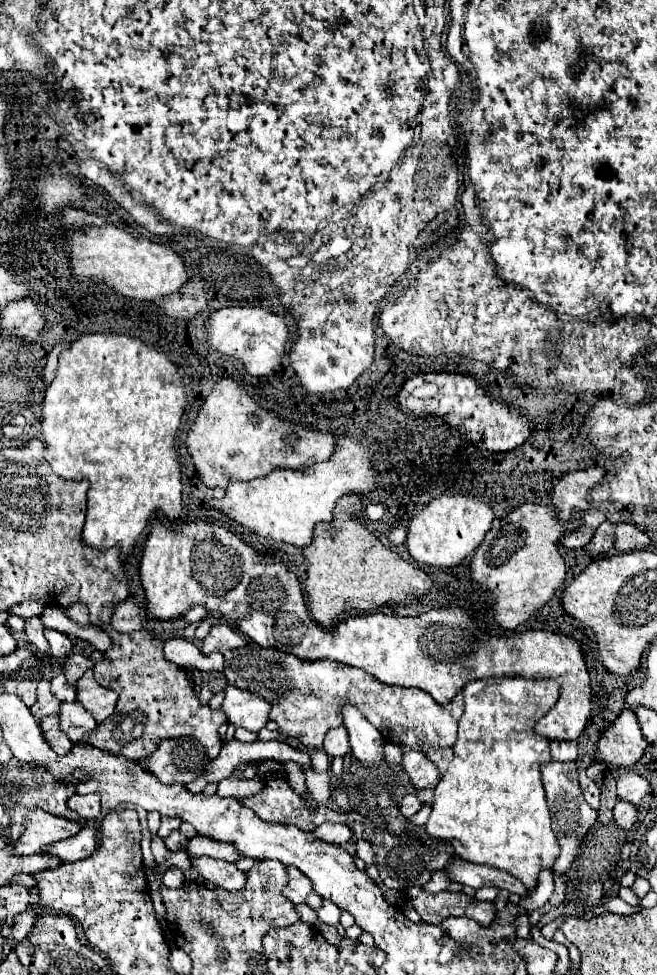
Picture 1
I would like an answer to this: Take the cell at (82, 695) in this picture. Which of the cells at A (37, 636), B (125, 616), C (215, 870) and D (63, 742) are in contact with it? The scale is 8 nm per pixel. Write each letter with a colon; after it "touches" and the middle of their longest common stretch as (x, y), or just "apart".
A: apart
B: apart
C: apart
D: apart

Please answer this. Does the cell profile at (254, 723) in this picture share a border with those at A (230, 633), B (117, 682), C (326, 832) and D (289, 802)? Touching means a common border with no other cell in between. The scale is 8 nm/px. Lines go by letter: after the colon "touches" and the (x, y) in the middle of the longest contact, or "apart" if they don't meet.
A: apart
B: touches (224, 714)
C: apart
D: apart

